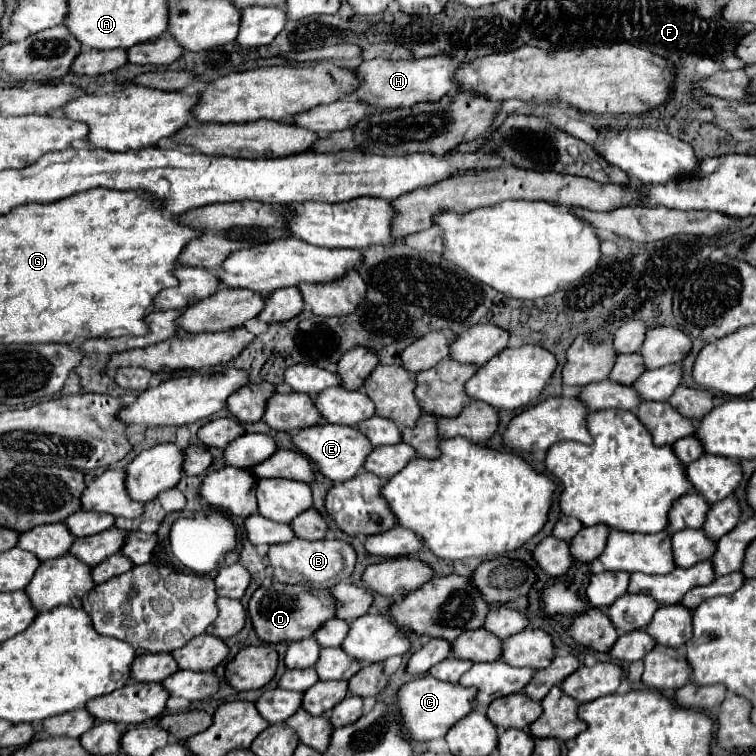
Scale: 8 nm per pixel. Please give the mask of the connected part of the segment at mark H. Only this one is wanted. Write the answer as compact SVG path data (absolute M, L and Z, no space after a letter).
M439 53L435 57L411 59L411 61L389 61L389 59L363 61L357 67L357 73L361 77L361 89L355 93L355 97L381 109L411 107L417 103L437 103L447 93L459 91L459 83L455 83L453 79L455 71L457 63L449 53Z

